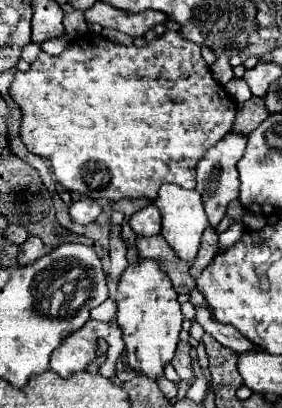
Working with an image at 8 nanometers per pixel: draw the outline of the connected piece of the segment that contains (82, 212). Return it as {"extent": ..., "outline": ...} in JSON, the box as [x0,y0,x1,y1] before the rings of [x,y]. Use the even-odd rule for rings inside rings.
{"extent":[70,198,102,224],"outline":[[[82,198],[78,202],[72,202],[70,216],[78,224],[90,224],[96,220],[96,216],[102,212],[102,206],[94,198]]]}

